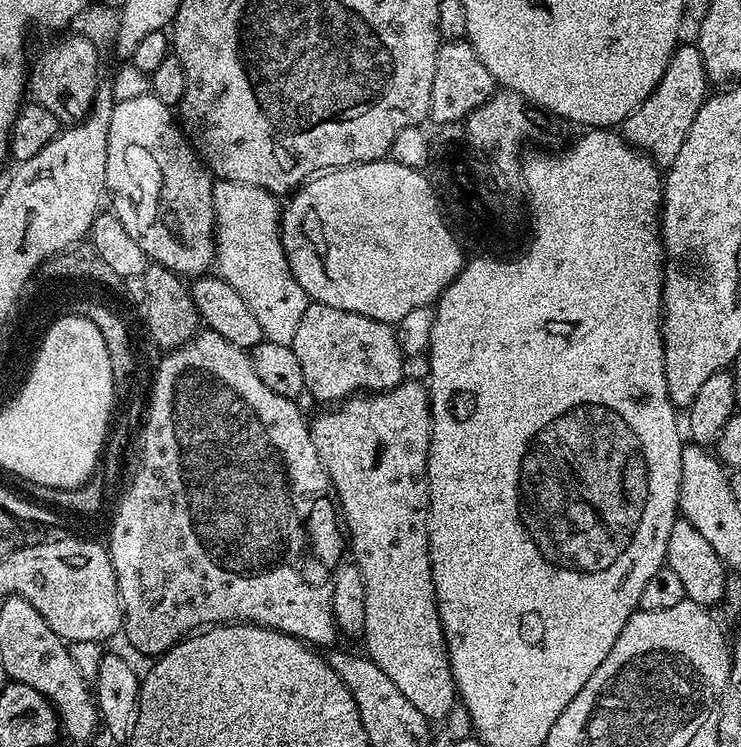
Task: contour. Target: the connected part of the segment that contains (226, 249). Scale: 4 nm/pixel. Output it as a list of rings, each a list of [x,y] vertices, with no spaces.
[[[222,179],[213,183],[212,197],[216,211],[215,271],[230,282],[230,286],[242,294],[242,302],[254,310],[254,318],[258,318],[265,340],[291,346],[298,322],[302,314],[306,314],[310,301],[306,290],[298,286],[298,278],[294,278],[290,270],[280,241],[281,201],[258,186]]]

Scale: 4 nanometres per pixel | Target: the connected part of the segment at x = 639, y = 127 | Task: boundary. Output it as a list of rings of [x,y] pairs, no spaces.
[[[681,43],[672,53],[672,60],[666,66],[666,74],[662,74],[658,86],[648,95],[646,102],[642,102],[642,106],[624,119],[622,135],[625,141],[649,156],[661,169],[668,169],[674,158],[678,158],[678,150],[682,150],[682,142],[686,142],[686,134],[690,126],[694,126],[694,118],[709,92],[710,81],[702,54],[695,43]]]

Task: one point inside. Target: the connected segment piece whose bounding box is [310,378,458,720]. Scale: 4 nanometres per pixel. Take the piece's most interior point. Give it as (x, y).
(374, 446)

